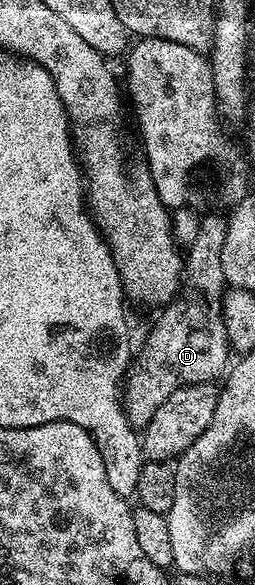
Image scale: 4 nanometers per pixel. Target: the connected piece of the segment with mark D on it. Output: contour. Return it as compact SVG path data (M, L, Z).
M206 214L201 217L199 234L196 235L195 242L188 246L188 251L184 256L184 270L188 275L188 280L194 283L202 296L196 297L195 300L179 299L163 307L162 317L158 320L154 336L148 337L146 345L139 352L137 349L133 357L120 389L120 399L122 410L130 425L135 429L141 430L148 422L152 422L152 414L156 414L156 410L164 406L164 402L176 389L183 388L185 384L209 384L217 381L227 371L226 359L232 356L232 349L226 335L226 320L222 317L222 298L228 285L224 278L224 270L220 266L220 250L224 250L225 233L225 215L207 216Z

